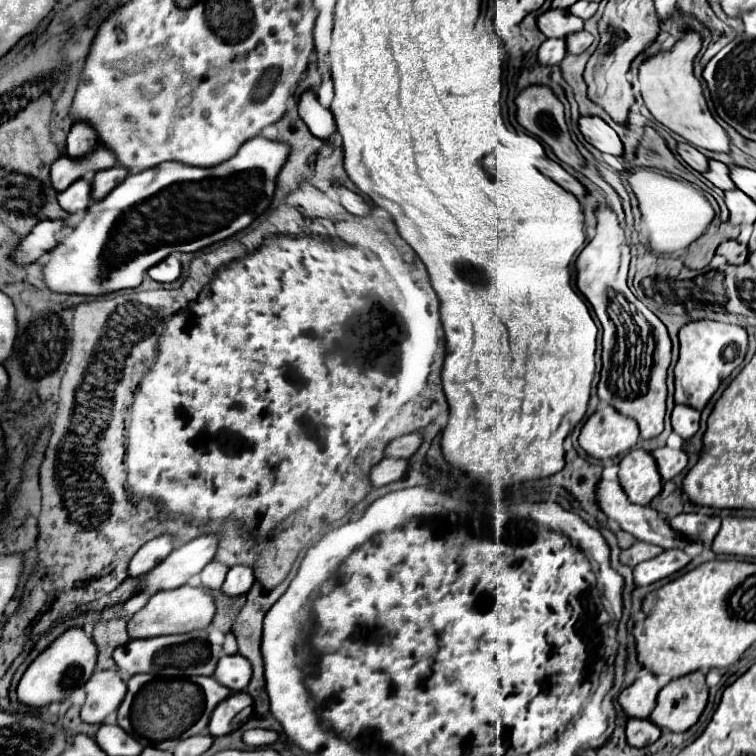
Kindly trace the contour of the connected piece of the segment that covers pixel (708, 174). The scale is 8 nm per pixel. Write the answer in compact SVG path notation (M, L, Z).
M711 159L709 161L709 169L703 173L703 177L707 179L707 181L711 181L715 187L719 187L719 189L733 189L735 185L731 185L731 179L727 177L727 167L725 167L725 163L719 163L719 161L715 161L715 159Z

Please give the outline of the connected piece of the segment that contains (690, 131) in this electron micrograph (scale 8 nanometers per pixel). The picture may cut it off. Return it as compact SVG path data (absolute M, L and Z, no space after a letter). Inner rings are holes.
M685 27L679 39L669 49L661 49L653 57L645 59L639 67L639 81L641 81L641 95L649 109L649 113L669 131L683 137L693 147L703 147L711 151L725 151L731 141L723 127L713 119L707 109L707 101L703 95L701 79L693 73L693 63L703 47L703 37L697 29Z

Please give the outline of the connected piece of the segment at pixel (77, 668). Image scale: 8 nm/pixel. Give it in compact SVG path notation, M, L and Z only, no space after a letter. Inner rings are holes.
M69 629L59 639L55 639L25 671L17 685L17 699L19 703L39 709L55 701L67 699L77 687L85 685L95 669L97 661L97 649L93 639L87 637L83 629Z

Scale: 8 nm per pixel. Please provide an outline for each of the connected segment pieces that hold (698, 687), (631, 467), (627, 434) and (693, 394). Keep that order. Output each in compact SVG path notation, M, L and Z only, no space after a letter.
M701 671L689 673L671 681L657 695L657 707L651 713L651 723L673 733L683 733L693 727L707 705L707 683Z
M633 449L619 463L619 485L635 505L647 505L661 491L659 471L653 461L647 451Z
M601 403L597 411L585 421L579 435L579 445L593 459L611 459L633 449L637 439L637 423L611 409L611 405Z
M699 319L679 329L679 359L675 365L675 403L703 409L719 389L723 377L729 377L745 359L747 333L739 325Z

